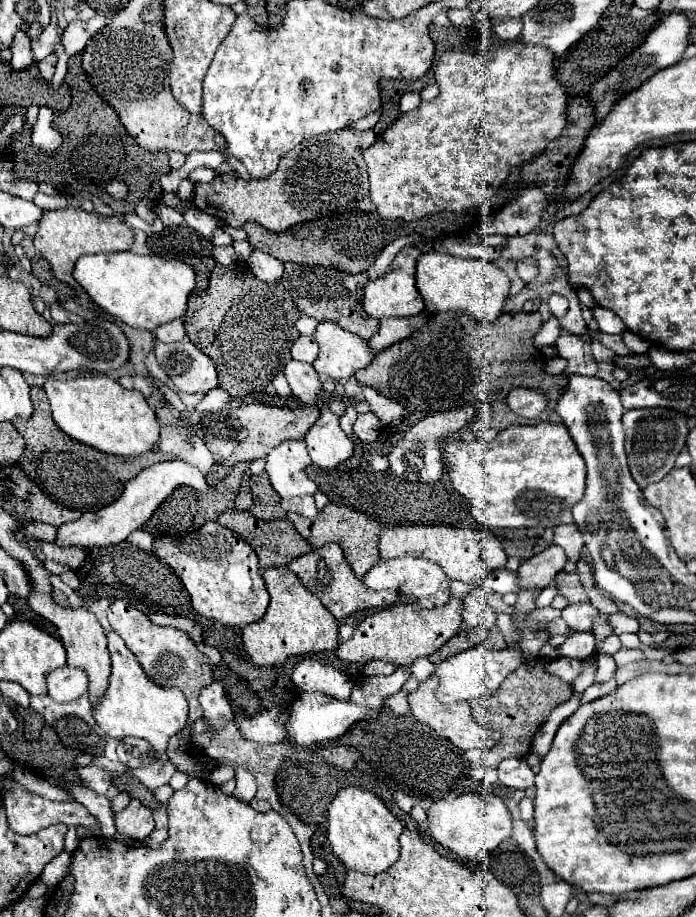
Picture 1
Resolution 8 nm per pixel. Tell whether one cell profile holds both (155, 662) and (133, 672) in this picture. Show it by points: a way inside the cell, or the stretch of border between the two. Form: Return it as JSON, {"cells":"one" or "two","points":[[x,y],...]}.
{"cells":"two","points":[[126,646],[130,652],[134,653],[140,666],[144,668],[144,672],[153,681],[156,681],[156,684],[167,688]]}

